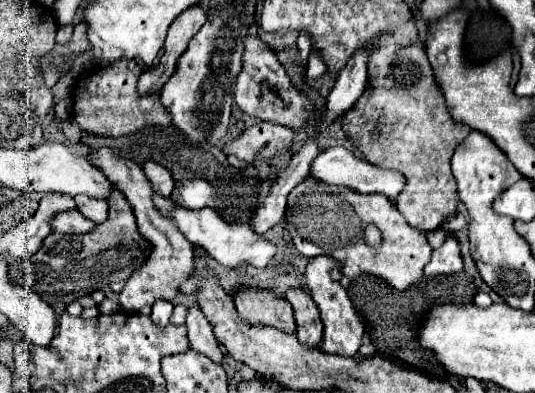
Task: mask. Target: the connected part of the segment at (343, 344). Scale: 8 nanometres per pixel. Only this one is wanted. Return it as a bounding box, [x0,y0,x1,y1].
[304,256,364,356]

